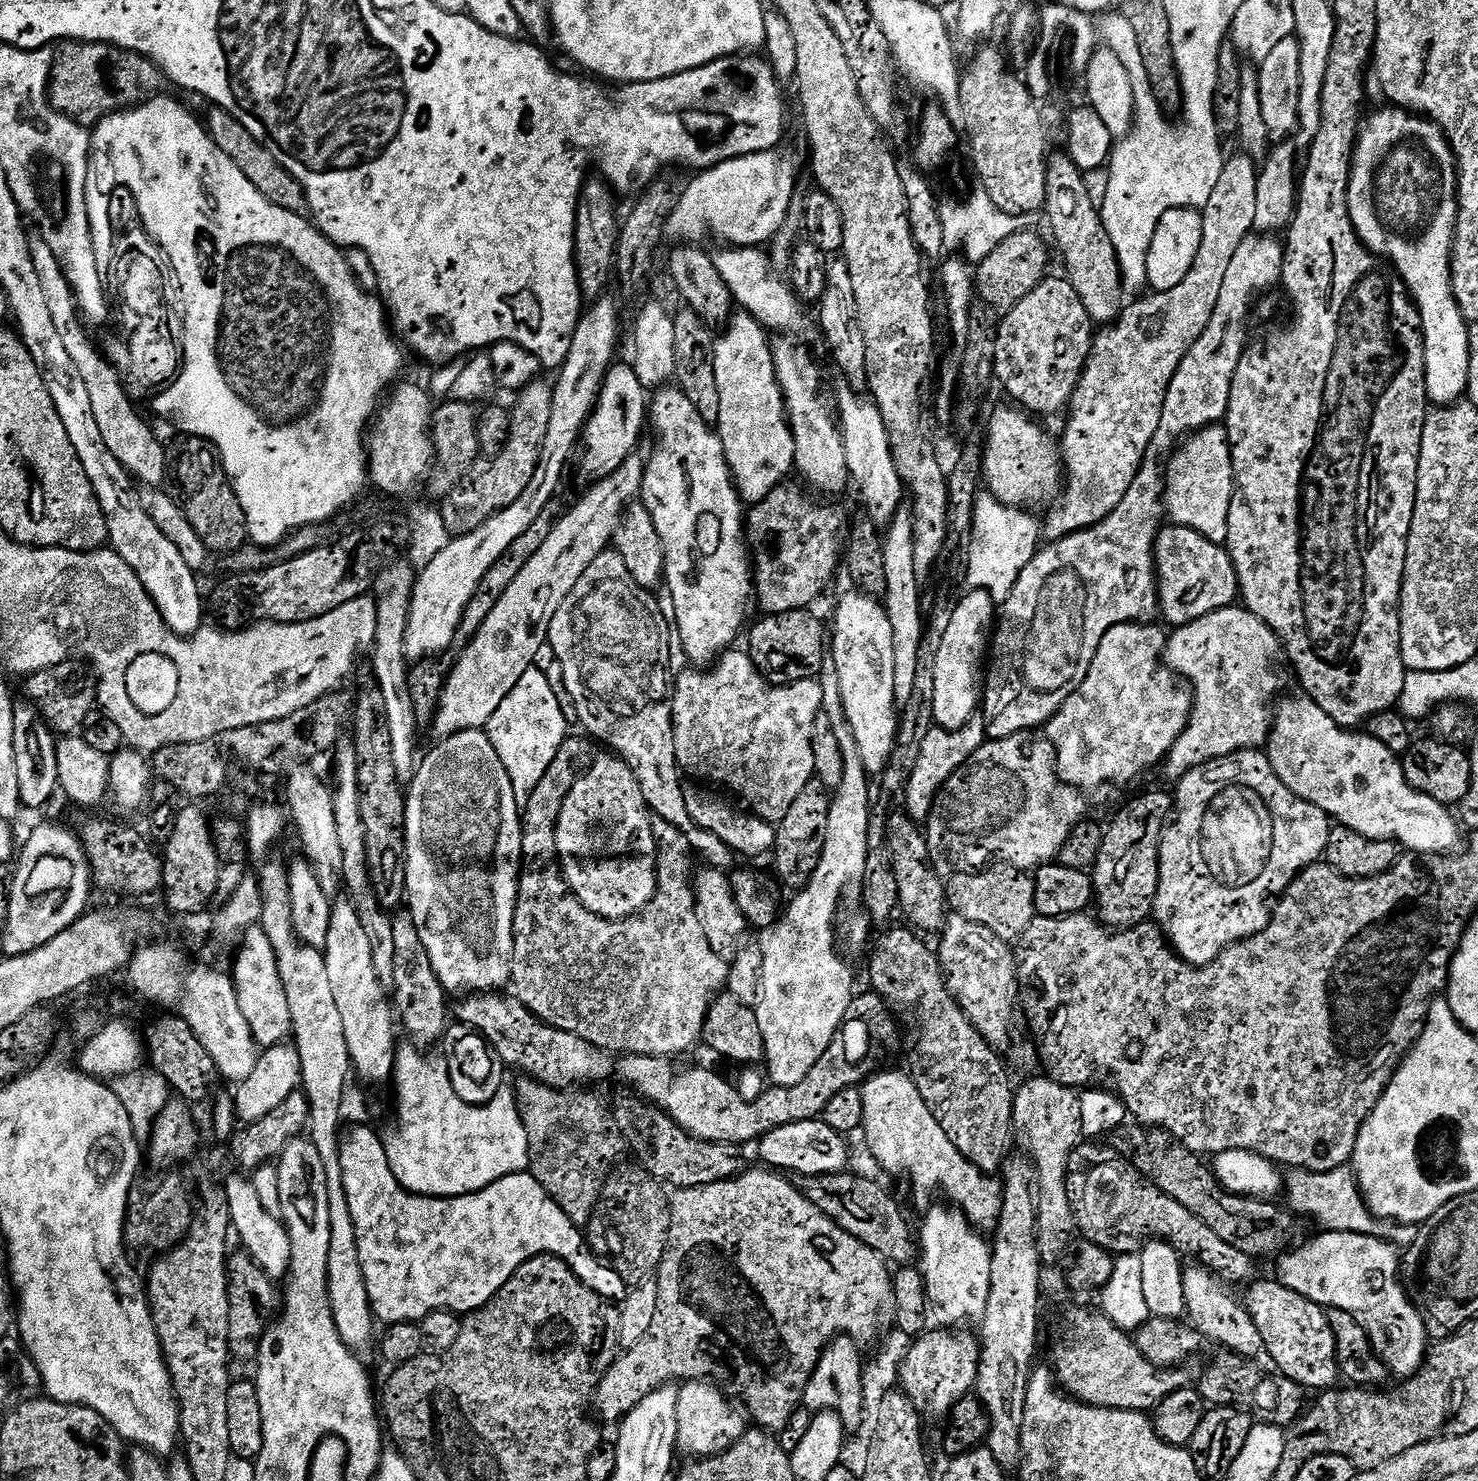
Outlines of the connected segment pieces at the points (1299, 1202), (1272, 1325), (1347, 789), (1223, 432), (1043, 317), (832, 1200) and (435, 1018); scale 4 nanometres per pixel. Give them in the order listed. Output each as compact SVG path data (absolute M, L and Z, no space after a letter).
M1345 1166L1339 1168L1338 1170L1330 1170L1329 1172L1305 1172L1303 1170L1296 1170L1291 1173L1292 1177L1287 1177L1286 1180L1286 1196L1288 1192L1288 1204L1287 1207L1291 1209L1297 1217L1305 1218L1304 1216L1309 1216L1314 1223L1317 1224L1317 1229L1326 1231L1326 1232L1345 1232L1346 1234L1362 1234L1363 1236L1373 1236L1379 1240L1386 1240L1396 1245L1397 1249L1406 1250L1411 1244L1416 1240L1416 1233L1418 1231L1417 1225L1414 1224L1393 1224L1390 1220L1379 1220L1371 1210L1368 1208L1368 1204L1364 1201L1364 1195L1360 1192L1360 1183L1356 1180L1356 1174L1352 1171L1351 1167Z
M1275 1279L1266 1280L1262 1284L1256 1282L1247 1289L1248 1297L1243 1297L1242 1303L1248 1309L1250 1318L1254 1318L1254 1326L1258 1326L1258 1334L1262 1334L1264 1352L1276 1363L1275 1371L1279 1375L1293 1380L1305 1390L1332 1390L1337 1387L1336 1379L1341 1379L1339 1359L1336 1357L1336 1329L1333 1322L1328 1321L1329 1313L1319 1304L1302 1298L1294 1290L1277 1282Z
M1299 695L1288 696L1275 705L1272 730L1266 745L1266 759L1290 791L1298 794L1298 798L1318 806L1318 810L1326 813L1339 827L1354 830L1366 838L1394 840L1412 854L1448 854L1461 847L1462 828L1457 817L1453 813L1451 816L1448 813L1451 811L1445 805L1434 802L1434 798L1408 785L1399 755L1392 753L1372 735L1343 728L1333 713L1322 710L1307 695Z
M1213 426L1194 432L1171 453L1166 464L1164 503L1173 525L1189 527L1210 542L1223 545L1233 491L1232 447L1227 427Z
M1046 278L1037 288L1030 290L1030 294L1026 294L1026 298L1022 298L1022 302L999 321L996 334L995 379L1000 379L1001 386L1017 400L1015 403L1021 409L1029 413L1041 412L1044 416L1063 413L1067 409L1094 339L1094 325L1090 314L1086 314L1086 306L1082 306L1082 298L1078 298L1078 290L1074 290L1066 278L1052 279Z
M845 1170L838 1174L828 1176L802 1176L797 1175L794 1183L796 1189L826 1218L830 1218L846 1234L858 1238L870 1250L874 1250L892 1266L912 1266L918 1260L918 1236L908 1225L900 1204L879 1184L868 1176L851 1176L851 1171Z
M402 910L393 915L394 926L394 986L392 988L392 1002L397 1014L410 1032L409 1041L420 1051L429 1051L444 1038L450 1020L450 1008L446 1006L448 994L441 986L437 974L430 963L430 954L418 935L411 913Z

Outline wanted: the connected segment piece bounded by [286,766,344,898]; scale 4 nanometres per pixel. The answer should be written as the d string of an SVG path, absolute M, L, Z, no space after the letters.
M297 766L287 773L288 808L290 820L296 823L300 831L300 840L304 843L304 852L308 855L307 863L318 878L322 891L330 898L341 895L344 888L344 870L342 868L342 844L338 842L338 828L334 822L332 810L332 792L320 781L312 766Z

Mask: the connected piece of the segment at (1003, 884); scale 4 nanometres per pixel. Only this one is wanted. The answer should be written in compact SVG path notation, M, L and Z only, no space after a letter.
M1007 866L959 872L947 881L946 899L955 915L970 918L970 922L978 922L978 926L986 926L986 930L994 930L998 938L1009 942L1019 941L1037 915L1033 877L1018 868Z

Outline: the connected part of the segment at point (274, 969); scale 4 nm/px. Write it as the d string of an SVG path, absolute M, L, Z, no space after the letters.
M257 926L244 933L239 948L240 953L232 964L232 972L230 971L232 986L236 989L238 1007L242 1010L242 1015L246 1018L246 1023L249 1024L261 1049L283 1044L292 1036L290 1001L286 998L286 990L282 990L278 960L274 948L270 946L270 938L266 938L263 928Z

